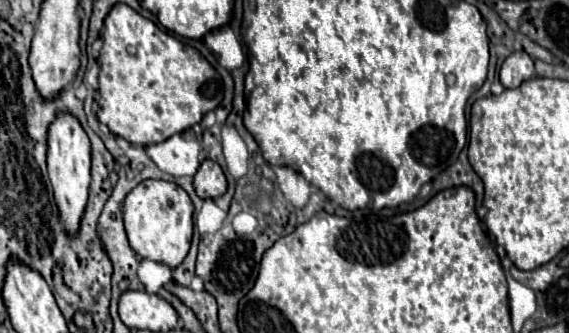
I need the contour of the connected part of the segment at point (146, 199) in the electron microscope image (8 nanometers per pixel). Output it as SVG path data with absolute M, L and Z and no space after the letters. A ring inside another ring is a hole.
M147 179L125 197L125 231L135 253L175 269L187 257L193 235L193 203L185 189L169 181Z

